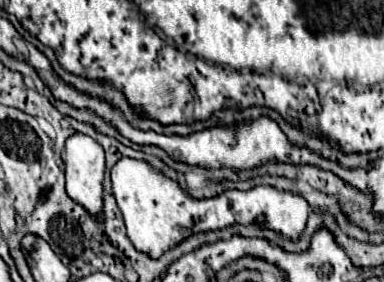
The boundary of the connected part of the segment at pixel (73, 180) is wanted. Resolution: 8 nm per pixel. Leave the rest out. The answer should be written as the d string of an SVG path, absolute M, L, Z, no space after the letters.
M73 133L65 141L65 181L67 181L67 193L71 199L81 203L91 215L99 217L103 207L103 173L105 173L105 155L103 147L89 135Z

